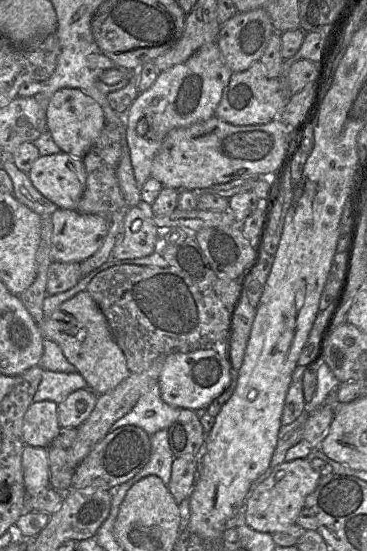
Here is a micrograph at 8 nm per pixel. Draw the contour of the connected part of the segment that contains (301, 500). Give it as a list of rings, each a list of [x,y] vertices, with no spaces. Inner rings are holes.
[[[295,459],[274,467],[247,499],[245,522],[255,531],[273,534],[296,524],[296,518],[305,507],[306,498],[316,489],[320,479],[311,466],[311,460]]]

